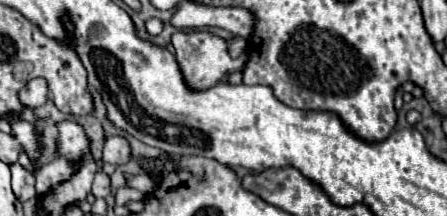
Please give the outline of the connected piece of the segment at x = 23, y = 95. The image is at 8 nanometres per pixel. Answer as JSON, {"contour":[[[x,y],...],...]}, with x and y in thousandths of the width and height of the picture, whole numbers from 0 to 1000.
{"contour":[[[94,356],[63,375],[58,403],[45,421],[45,468],[72,505],[94,495],[103,477],[103,458],[107,458],[107,384]]]}

